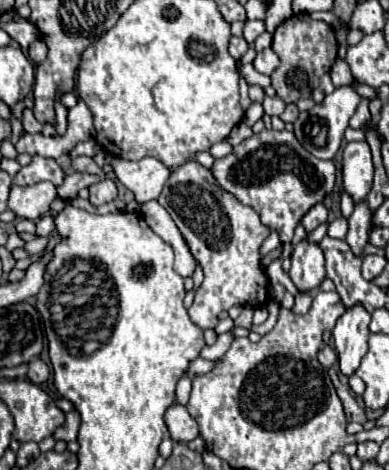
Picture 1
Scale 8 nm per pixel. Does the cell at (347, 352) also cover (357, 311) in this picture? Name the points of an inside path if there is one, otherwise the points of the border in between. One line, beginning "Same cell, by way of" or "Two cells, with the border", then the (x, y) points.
Same cell, by way of (352, 332)

